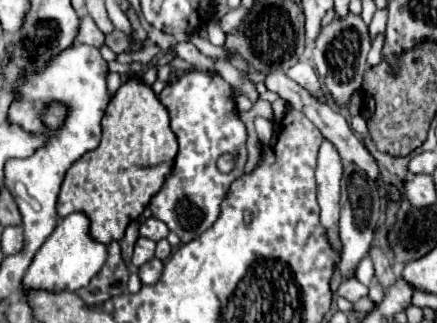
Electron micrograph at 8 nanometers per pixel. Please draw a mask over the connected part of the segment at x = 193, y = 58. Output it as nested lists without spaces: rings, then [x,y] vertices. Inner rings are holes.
[[[180,42],[180,44],[174,48],[174,52],[176,52],[178,58],[186,60],[186,62],[188,62],[192,68],[196,68],[196,70],[202,70],[202,72],[212,72],[212,70],[214,70],[214,60],[202,56],[192,42]]]

